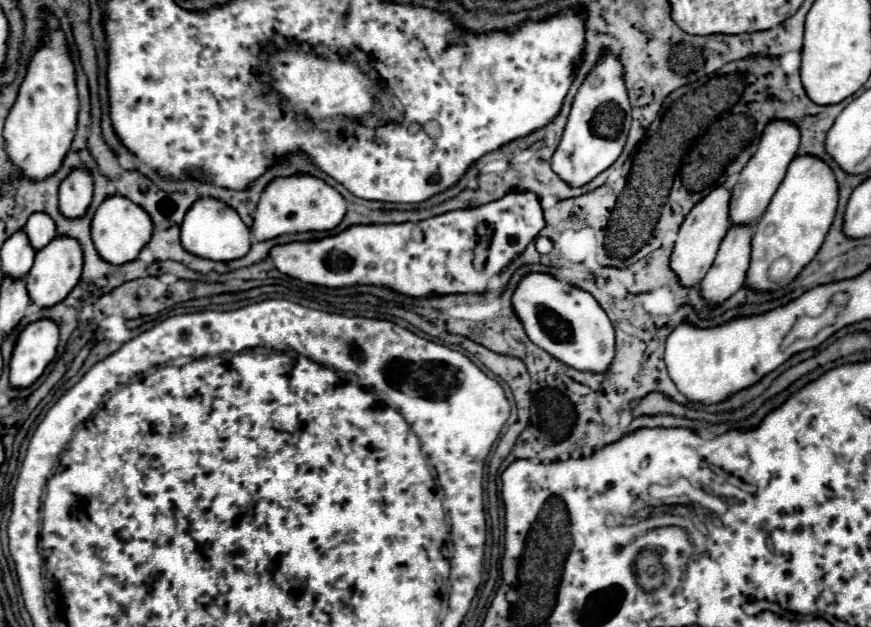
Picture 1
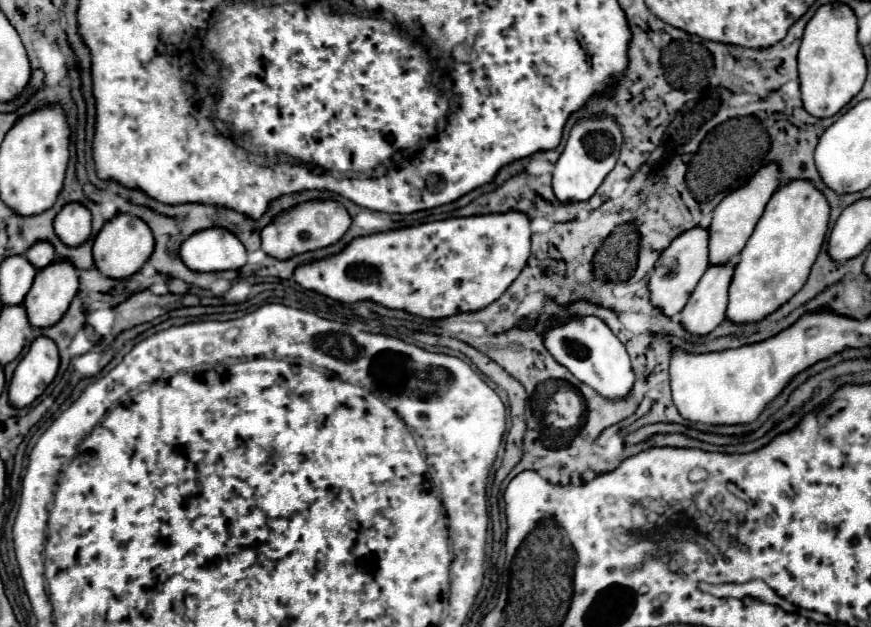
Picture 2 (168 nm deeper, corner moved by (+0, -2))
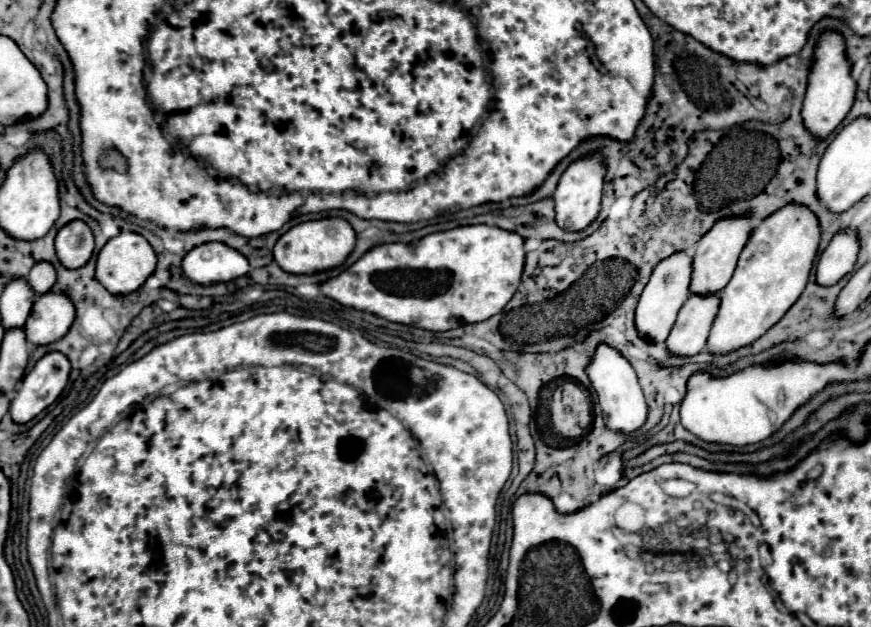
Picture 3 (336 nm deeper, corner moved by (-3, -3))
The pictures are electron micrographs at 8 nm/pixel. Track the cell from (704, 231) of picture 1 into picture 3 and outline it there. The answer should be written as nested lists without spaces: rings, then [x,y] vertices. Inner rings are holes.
[[[678,251],[678,253],[670,255],[670,257],[666,257],[664,261],[660,261],[654,267],[648,285],[644,287],[644,291],[640,295],[640,301],[638,301],[638,307],[636,307],[636,317],[634,317],[636,319],[636,329],[644,339],[654,341],[654,343],[662,343],[668,337],[680,307],[690,297],[692,261],[694,259],[686,251]]]

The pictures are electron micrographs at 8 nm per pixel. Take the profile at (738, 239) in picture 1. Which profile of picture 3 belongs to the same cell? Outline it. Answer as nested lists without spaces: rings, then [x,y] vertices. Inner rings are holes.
[[[714,291],[702,295],[692,293],[678,313],[678,319],[666,339],[666,347],[672,353],[686,357],[704,351],[718,309],[720,309],[718,293]]]

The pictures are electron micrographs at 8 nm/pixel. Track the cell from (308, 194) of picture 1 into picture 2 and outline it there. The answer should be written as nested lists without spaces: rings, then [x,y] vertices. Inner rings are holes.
[[[313,200],[313,202],[305,202],[301,206],[295,206],[293,210],[279,214],[269,226],[265,226],[261,230],[261,248],[265,254],[277,260],[289,260],[303,252],[319,250],[319,248],[339,242],[343,234],[349,230],[349,226],[351,226],[351,216],[339,202]]]

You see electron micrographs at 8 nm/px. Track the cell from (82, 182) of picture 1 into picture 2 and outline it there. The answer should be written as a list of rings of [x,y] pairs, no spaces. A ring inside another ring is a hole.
[[[67,204],[55,218],[55,234],[65,246],[81,246],[91,236],[91,214],[83,204]]]

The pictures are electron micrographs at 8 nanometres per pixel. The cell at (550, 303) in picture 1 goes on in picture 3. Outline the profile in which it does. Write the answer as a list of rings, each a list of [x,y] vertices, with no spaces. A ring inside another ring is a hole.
[[[598,343],[586,365],[586,375],[592,387],[596,389],[598,403],[604,413],[604,421],[610,429],[620,429],[624,433],[630,433],[644,425],[648,409],[646,409],[644,395],[640,391],[638,377],[634,373],[634,367],[628,363],[628,359],[618,349],[610,347],[608,343]]]

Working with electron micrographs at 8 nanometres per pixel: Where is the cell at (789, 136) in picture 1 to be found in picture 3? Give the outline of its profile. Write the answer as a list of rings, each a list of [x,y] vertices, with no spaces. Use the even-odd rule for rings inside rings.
[[[746,213],[740,217],[724,217],[714,223],[714,227],[700,239],[698,249],[694,253],[694,271],[692,271],[692,293],[706,293],[706,291],[722,291],[730,281],[734,267],[738,263],[738,255],[744,249],[754,219]]]

